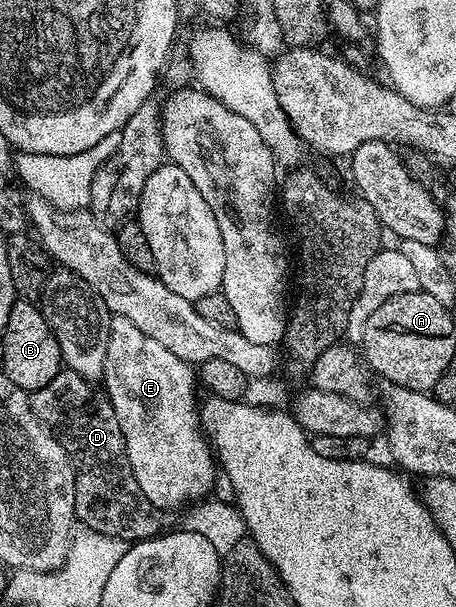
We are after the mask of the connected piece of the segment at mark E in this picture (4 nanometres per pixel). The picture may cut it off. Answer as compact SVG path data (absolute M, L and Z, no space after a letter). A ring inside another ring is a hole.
M111 315L108 334L108 354L104 354L104 370L101 381L106 384L104 395L116 410L116 422L120 422L120 434L124 434L124 446L136 486L159 510L178 508L181 504L193 505L209 497L214 490L220 468L216 463L214 449L202 430L200 419L200 400L194 397L196 372L191 365L185 364L172 350L160 346L156 338L148 338L144 330L134 326L128 318Z

